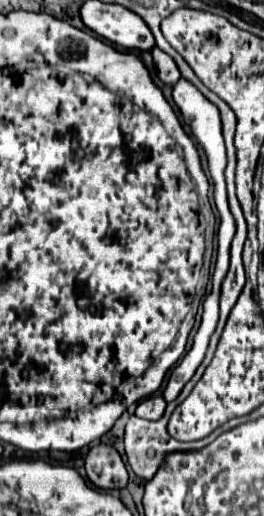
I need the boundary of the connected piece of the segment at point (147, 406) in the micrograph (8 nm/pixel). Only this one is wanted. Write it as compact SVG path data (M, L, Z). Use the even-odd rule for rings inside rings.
M151 395L151 397L143 399L143 401L139 401L139 405L137 405L137 409L135 409L135 415L141 417L141 419L157 421L157 419L163 415L165 405L167 405L167 403L165 403L165 399L163 399L161 395Z

